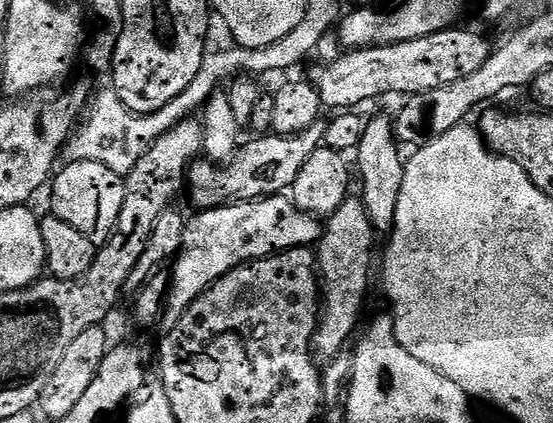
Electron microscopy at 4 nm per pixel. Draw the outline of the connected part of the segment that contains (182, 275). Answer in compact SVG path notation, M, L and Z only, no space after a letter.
M289 195L262 196L258 200L240 200L223 208L198 210L186 221L182 248L173 261L174 281L168 284L164 311L160 316L163 329L177 326L180 318L224 274L252 260L263 260L276 252L293 248L310 248L322 238L323 221L294 204Z

